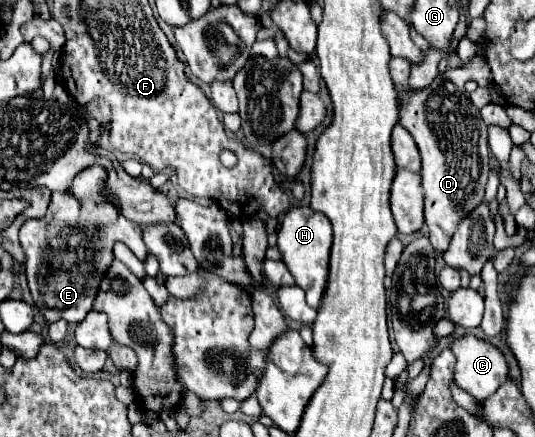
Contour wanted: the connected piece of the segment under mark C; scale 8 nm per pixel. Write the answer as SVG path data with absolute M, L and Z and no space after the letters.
M466 335L460 339L454 339L450 345L454 357L456 357L456 367L454 367L454 381L458 387L462 387L468 395L472 395L476 401L486 401L508 377L508 365L504 355L500 353L498 347L492 343L478 339L474 335Z

